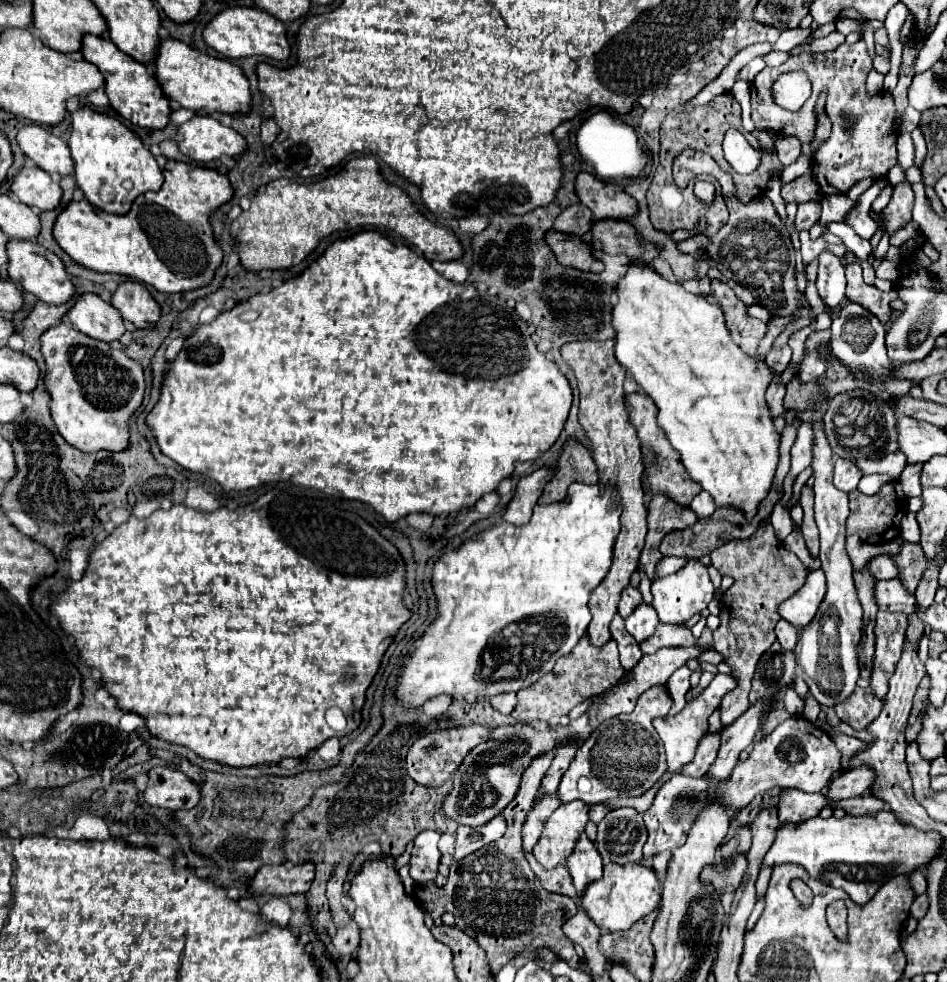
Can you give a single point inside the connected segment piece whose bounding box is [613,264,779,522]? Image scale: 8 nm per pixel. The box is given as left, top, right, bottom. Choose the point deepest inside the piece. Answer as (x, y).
(711, 395)

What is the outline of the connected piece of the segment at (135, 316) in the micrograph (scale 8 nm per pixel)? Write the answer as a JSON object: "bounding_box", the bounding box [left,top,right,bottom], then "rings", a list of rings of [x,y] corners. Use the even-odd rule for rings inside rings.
{"bounding_box":[111,282,161,328],"rings":[[[125,282],[117,288],[111,304],[119,310],[123,320],[135,328],[155,328],[161,318],[161,306],[153,300],[149,290],[137,282]]]}

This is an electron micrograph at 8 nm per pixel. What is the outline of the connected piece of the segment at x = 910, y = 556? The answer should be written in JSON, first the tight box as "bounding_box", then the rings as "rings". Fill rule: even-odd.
{"bounding_box":[893,538,925,592],"rings":[[[897,538],[897,542],[901,544],[901,554],[893,558],[897,558],[897,566],[901,568],[899,580],[913,592],[917,582],[921,580],[921,572],[925,570],[925,554],[919,544],[909,544],[901,538]]]}

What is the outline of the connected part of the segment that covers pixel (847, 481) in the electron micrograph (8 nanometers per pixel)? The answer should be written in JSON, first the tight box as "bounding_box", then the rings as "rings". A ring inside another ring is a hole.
{"bounding_box":[833,458,861,492],"rings":[[[837,458],[835,476],[833,476],[835,488],[839,488],[841,492],[853,492],[857,488],[859,480],[861,480],[861,472],[857,472],[855,464],[851,464],[849,460]]]}

